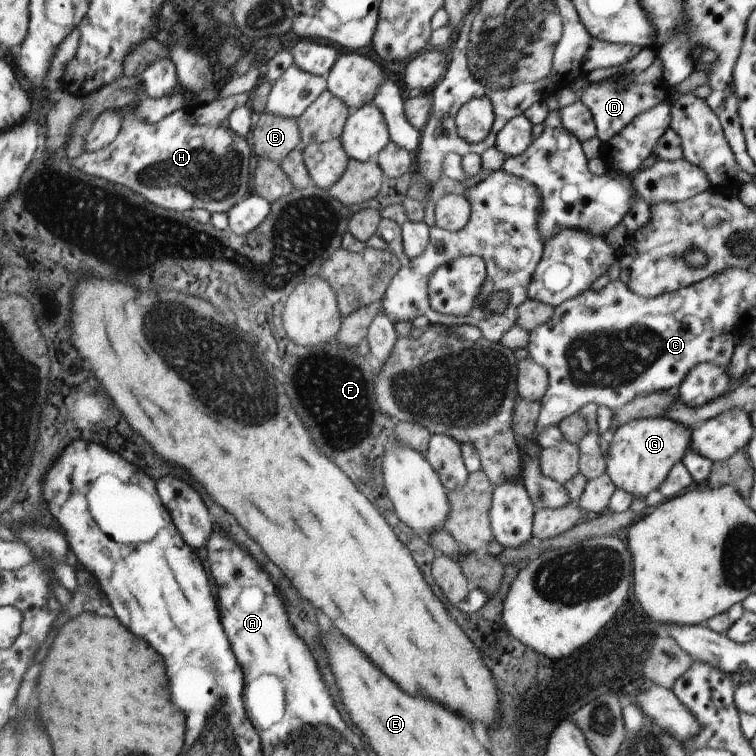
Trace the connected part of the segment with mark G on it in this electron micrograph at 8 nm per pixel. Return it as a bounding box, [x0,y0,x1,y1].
[607,417,691,498]

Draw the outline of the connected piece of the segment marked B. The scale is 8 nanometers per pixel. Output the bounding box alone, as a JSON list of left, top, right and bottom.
[252,110,303,164]

